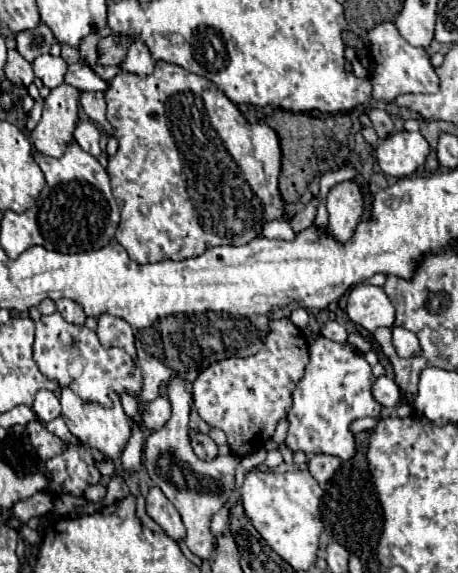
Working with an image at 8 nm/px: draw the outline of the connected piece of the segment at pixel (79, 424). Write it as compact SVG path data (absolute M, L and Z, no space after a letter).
M61 390L63 420L65 420L67 428L71 430L71 434L77 436L83 444L89 444L91 448L97 448L109 460L115 462L115 460L121 458L121 452L123 452L127 440L131 438L131 422L121 408L121 400L115 394L111 394L111 398L115 402L113 408L103 408L99 404L83 404L81 398L77 394L73 394L71 390Z

